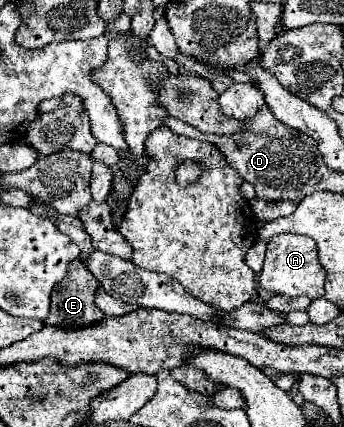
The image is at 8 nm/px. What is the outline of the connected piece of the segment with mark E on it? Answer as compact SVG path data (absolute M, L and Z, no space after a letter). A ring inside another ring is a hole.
M74 259L68 265L66 277L54 287L54 293L50 295L50 315L46 319L46 325L56 327L86 327L90 323L96 323L104 317L104 313L94 305L94 293L100 285L94 281L94 275L86 269L86 265L80 259Z

